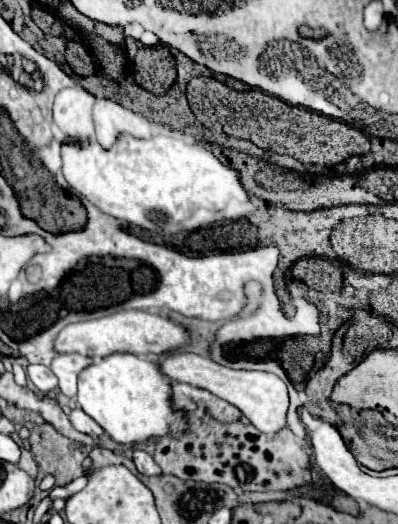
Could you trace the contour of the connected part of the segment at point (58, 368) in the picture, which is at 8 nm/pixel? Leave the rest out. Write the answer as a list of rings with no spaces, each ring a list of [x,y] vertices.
[[[65,353],[65,355],[55,355],[51,361],[51,371],[59,379],[59,389],[67,397],[75,397],[75,387],[77,387],[77,375],[91,363],[89,357],[75,355],[75,353]]]

